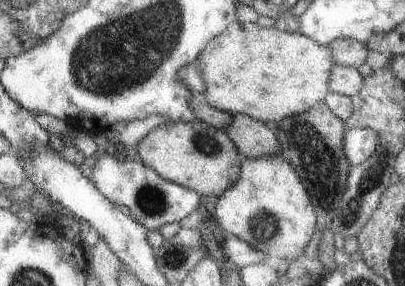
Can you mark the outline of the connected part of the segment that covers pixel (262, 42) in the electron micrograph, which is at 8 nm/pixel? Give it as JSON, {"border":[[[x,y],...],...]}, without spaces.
{"border":[[[234,22],[226,34],[220,34],[210,42],[206,54],[198,58],[202,78],[206,83],[204,91],[210,107],[231,113],[244,114],[271,125],[280,124],[288,116],[302,114],[325,101],[332,92],[331,79],[336,65],[358,69],[366,59],[368,48],[365,43],[353,39],[339,39],[330,45],[322,45],[304,34],[290,34],[275,27],[262,27],[257,23]]]}

